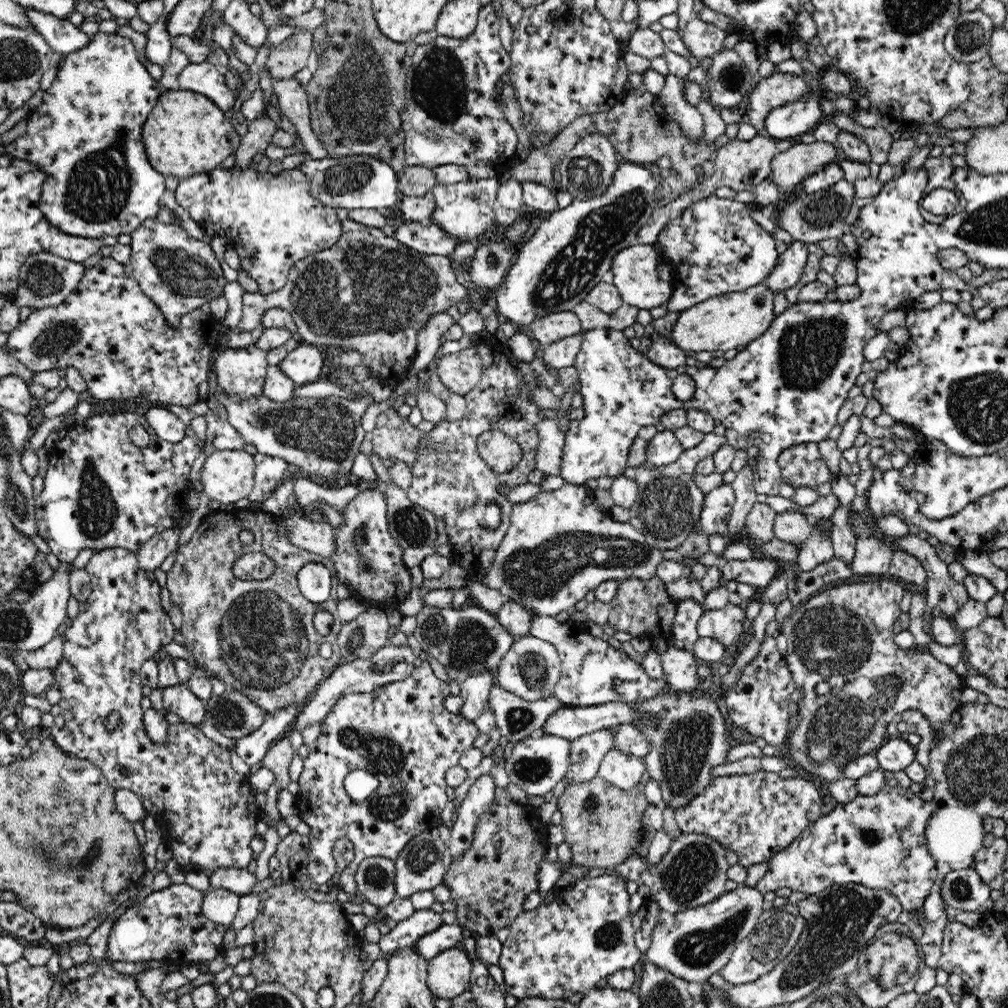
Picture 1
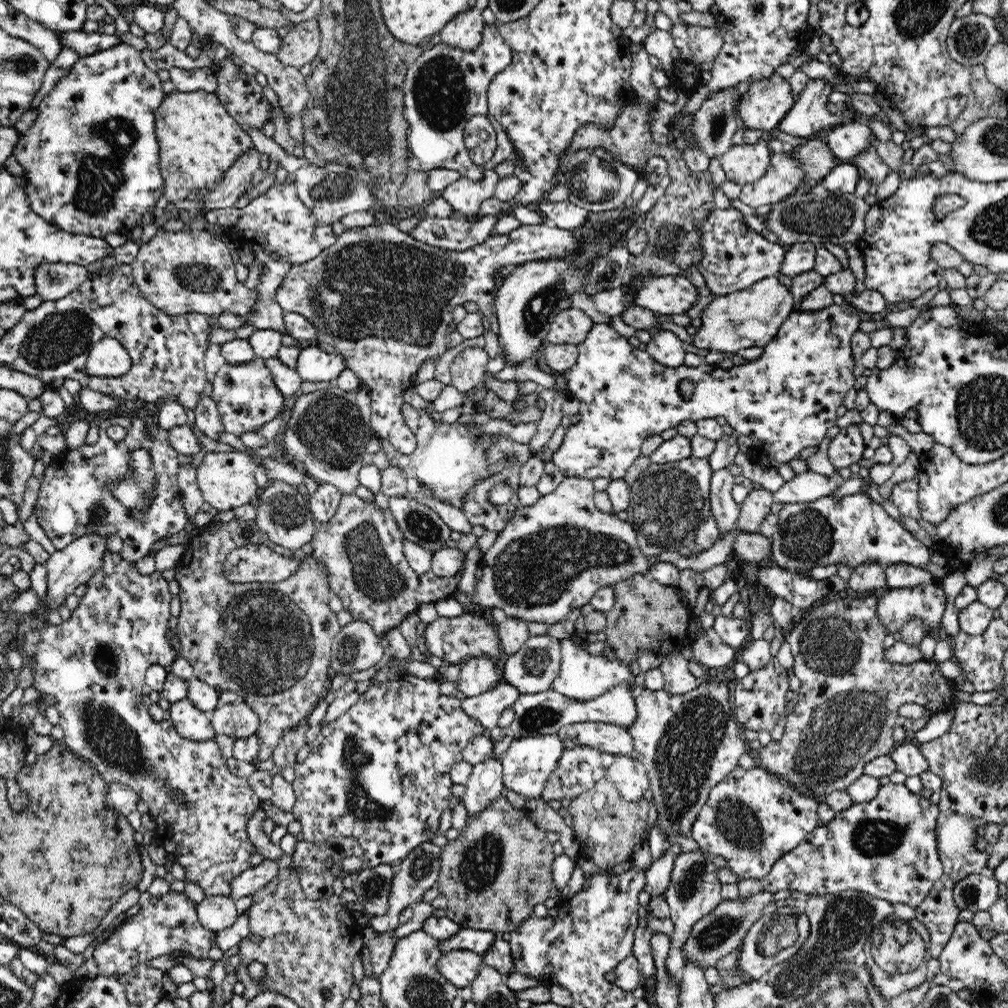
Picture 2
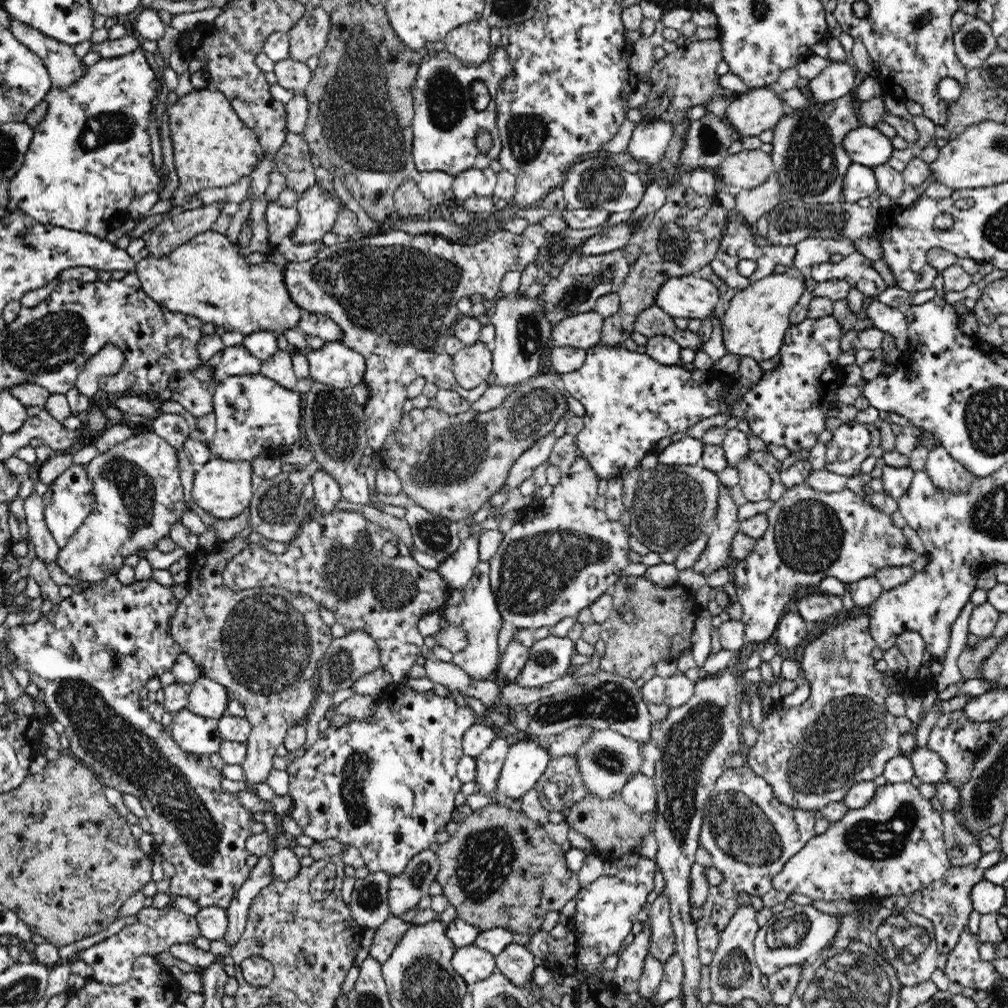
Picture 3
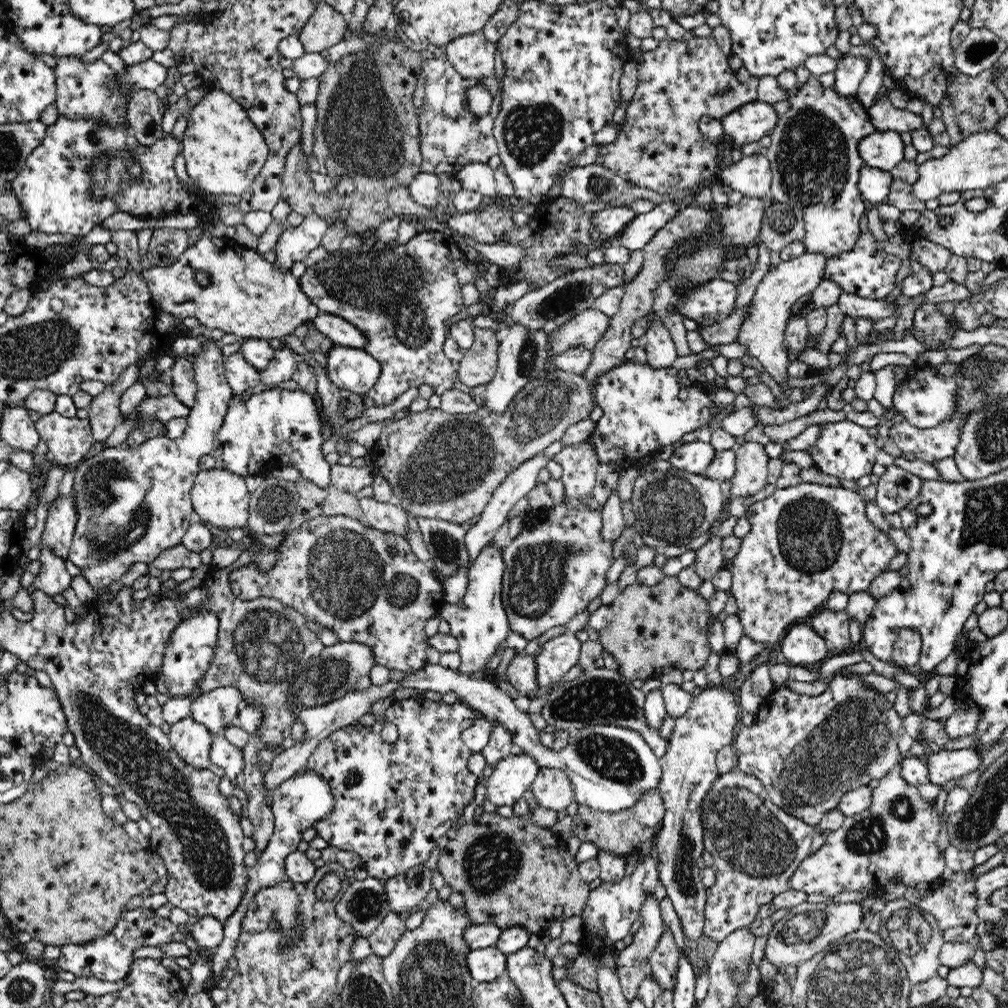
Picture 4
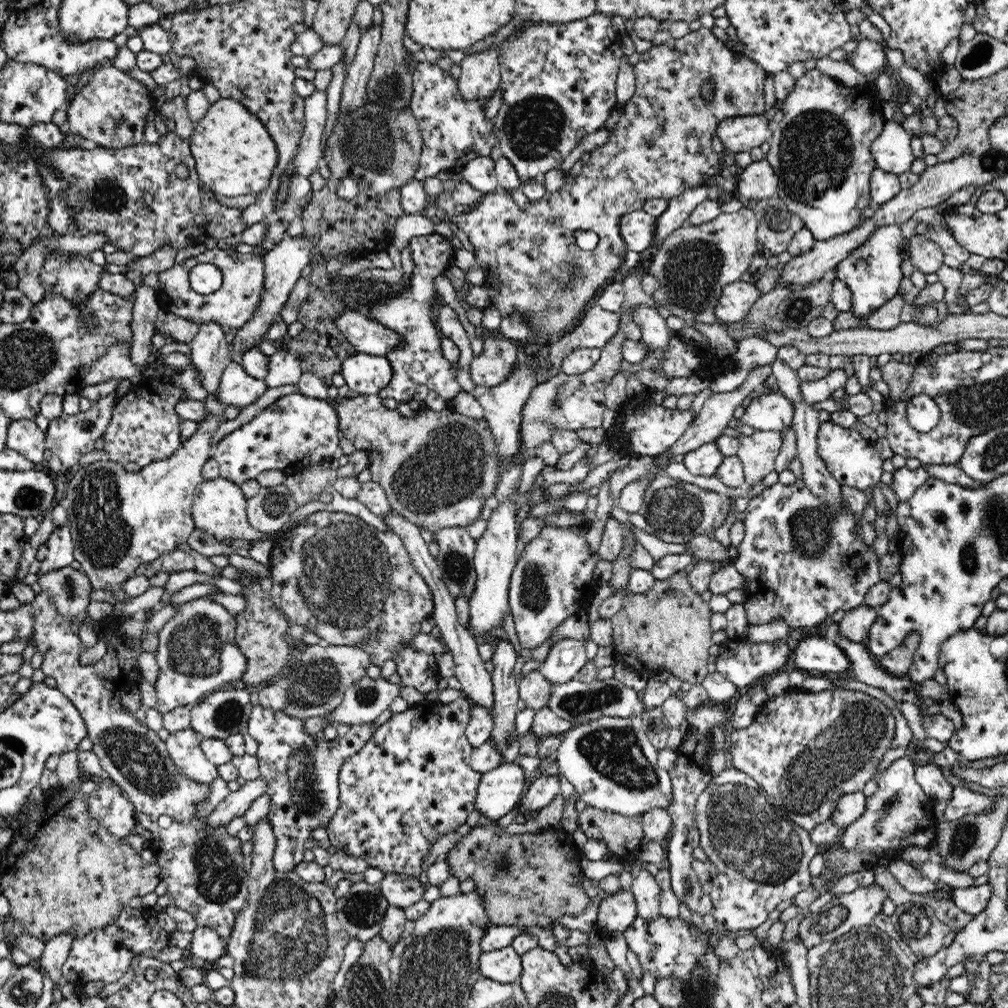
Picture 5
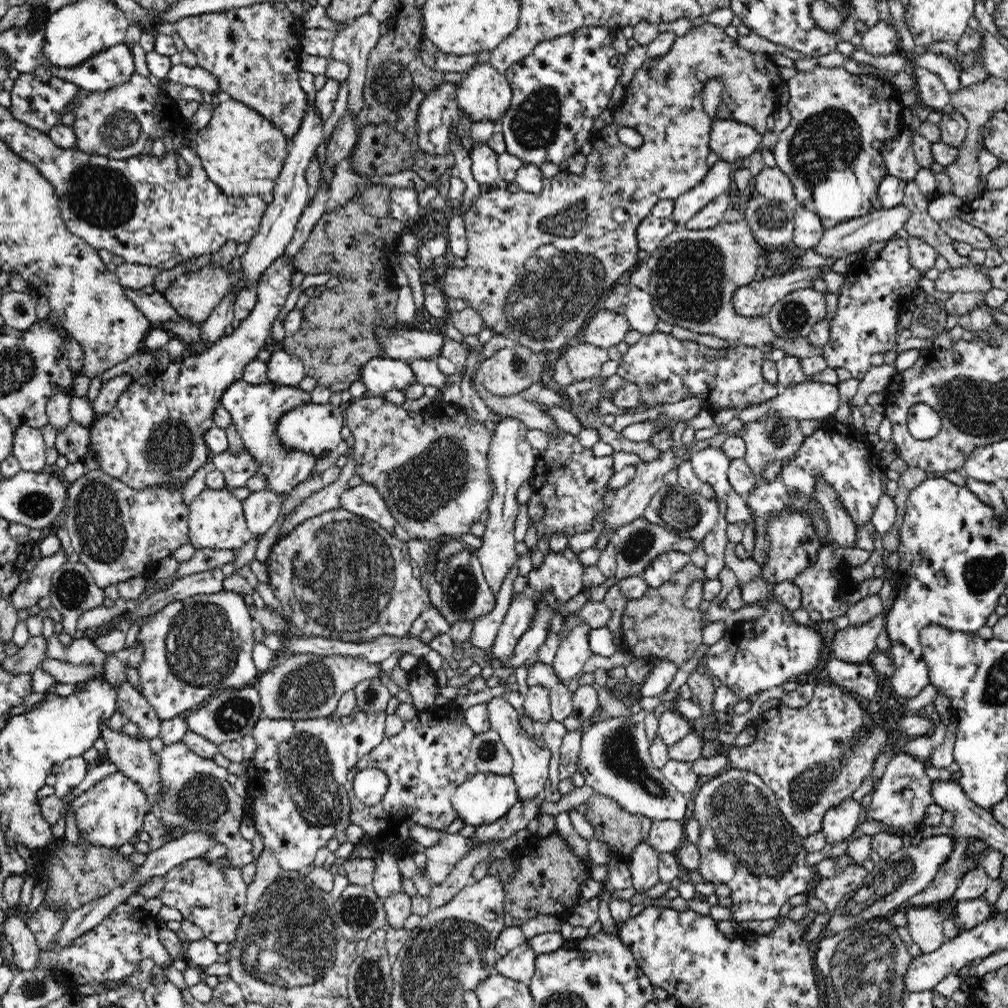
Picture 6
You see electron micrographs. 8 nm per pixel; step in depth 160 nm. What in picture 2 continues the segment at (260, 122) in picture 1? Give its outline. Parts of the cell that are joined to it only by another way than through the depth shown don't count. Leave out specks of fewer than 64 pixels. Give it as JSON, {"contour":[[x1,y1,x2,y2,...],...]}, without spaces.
{"contour":[[248,148,244,154,240,154,234,164,224,172,223,181,213,186,213,191,205,202,205,210,226,208,235,204,252,180,252,174,258,170,261,154,256,148]]}

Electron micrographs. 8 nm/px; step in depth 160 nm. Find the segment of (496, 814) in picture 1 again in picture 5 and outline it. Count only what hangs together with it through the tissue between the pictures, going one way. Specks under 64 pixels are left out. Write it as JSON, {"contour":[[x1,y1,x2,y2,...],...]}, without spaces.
{"contour":[[491,821,490,824,474,826,447,854,450,875,459,882,472,881,474,890,484,901,486,917,491,925,512,926,525,930,529,927,552,928,564,914,578,916,582,914,592,900,582,887,585,877,580,869,580,860,584,858,582,851,572,841,572,835,561,829,548,833,509,834]]}

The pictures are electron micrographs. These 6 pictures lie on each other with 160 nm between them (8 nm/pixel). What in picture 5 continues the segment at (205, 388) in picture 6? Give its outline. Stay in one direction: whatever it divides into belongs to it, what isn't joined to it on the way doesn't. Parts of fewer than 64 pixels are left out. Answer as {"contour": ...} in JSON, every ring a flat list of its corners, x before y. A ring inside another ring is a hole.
{"contour":[[286,234,280,242,275,243,263,256,265,264,265,281,264,290,261,296,258,310,252,315,252,322,248,322,242,330,235,332,236,340,234,344,230,346,230,360,238,360,244,355,250,348,259,347,261,338,264,334,268,333,272,324,280,319,281,311,285,306,286,300,296,280,300,278,302,274,302,268,308,266,311,259,311,250,313,249,313,240,309,239,309,236,302,234,301,236,291,236],[144,378,139,385,116,402,109,425,105,428,103,439,108,459,120,463,125,470,140,470,151,461,169,458,182,444,180,422,174,405,185,400,185,392,175,388,170,382,157,378]]}

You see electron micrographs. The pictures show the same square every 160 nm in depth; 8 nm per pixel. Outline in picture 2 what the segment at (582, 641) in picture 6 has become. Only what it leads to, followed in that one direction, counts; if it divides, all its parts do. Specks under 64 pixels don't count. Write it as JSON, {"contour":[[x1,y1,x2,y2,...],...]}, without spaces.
{"contour":[[549,634,531,636,514,654,508,654,503,668,505,682,516,687,518,694,538,694,550,690,554,679,558,676,558,674,546,674,552,654,561,654,560,639]]}

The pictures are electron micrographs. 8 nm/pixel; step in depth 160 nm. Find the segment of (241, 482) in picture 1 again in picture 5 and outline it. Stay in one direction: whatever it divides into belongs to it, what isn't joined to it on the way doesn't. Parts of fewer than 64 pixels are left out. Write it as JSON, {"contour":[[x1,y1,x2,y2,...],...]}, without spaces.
{"contour":[[218,476,218,478,214,478,214,480,204,480,204,482,200,482,198,484,198,488,194,490,194,496,192,498,192,516,195,522,195,527,200,528,200,530,205,530,206,532,209,532,212,534,212,536,215,536,218,540,222,540,223,538,232,538,233,540,238,540,238,538,241,538,242,540,248,540,248,541,272,541,272,543,277,539,277,537,267,537,267,535,263,532,260,532,259,530,256,530,250,523,247,517,247,498,242,492,242,489,240,489,240,485,236,484,235,482,232,482,230,479,222,478]]}

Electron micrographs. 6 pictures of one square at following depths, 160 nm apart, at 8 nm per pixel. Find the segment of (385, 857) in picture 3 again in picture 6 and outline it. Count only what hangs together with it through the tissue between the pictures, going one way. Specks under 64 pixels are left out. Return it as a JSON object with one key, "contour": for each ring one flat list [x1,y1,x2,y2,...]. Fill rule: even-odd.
{"contour":[[455,705,417,710,414,718,405,720,397,734,385,736,348,770,345,790,349,796,351,810,349,822,362,827,362,845,372,845,376,854,388,852,397,859,416,854,413,847,420,844,411,835,411,829,422,826,444,830,459,818,452,797,454,790,470,780,476,770,470,758,471,742,475,737,466,724,463,709],[378,769,388,777,388,791,378,805,368,807,354,793,353,780,357,772]]}

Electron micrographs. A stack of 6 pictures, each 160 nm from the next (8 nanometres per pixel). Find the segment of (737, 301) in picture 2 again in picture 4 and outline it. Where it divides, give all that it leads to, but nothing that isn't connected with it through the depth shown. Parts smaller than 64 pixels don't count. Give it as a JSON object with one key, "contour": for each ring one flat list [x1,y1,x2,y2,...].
{"contour":[[804,253,789,261,781,261,776,267,764,275,754,290,754,296,746,305,744,323,739,327,738,337,734,344,747,349,747,356,756,358,766,369,770,377,782,388,786,389,788,374,788,358,784,349,784,333,787,323,793,314,794,303,805,294,812,292,824,274,826,257,820,253]]}

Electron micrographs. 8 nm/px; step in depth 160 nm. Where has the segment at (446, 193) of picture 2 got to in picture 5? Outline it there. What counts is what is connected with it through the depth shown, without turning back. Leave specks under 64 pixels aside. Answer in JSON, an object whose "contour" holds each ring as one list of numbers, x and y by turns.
{"contour":[[478,157,468,161,460,171,462,180,470,183,483,194,494,192,498,188,495,175,495,162,491,157]]}

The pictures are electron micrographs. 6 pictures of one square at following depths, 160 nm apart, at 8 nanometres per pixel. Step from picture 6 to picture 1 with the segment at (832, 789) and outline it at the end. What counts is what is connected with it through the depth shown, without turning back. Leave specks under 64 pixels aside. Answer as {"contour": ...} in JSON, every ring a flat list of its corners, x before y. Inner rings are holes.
{"contour":[[882,576,879,580,869,580,861,582,845,581,838,586,828,588,821,594,815,595,813,598,807,600,806,603,798,604,791,610,790,616,784,618,781,622,780,632,786,637,787,640,787,652,785,659,790,669,791,675,795,680,798,692,800,692,800,700,798,702,798,716,794,718,792,723,792,736,790,736,788,744,790,756,788,760,791,765,798,768,802,775,806,775,813,780,822,781,825,784,834,782,838,778,843,778,840,773,840,766,848,764,852,758,862,755,873,754,882,743,888,739,886,734,886,726,891,721,893,713,902,713,908,708,914,708,922,712,924,718,928,720,929,726,932,729,932,744,937,745,943,738,948,738,954,730,956,730,956,722,951,720,952,714,959,712,961,704,961,694,967,687,965,679,958,675,954,671,954,666,948,666,943,662,940,662,924,645,914,645,912,648,902,649,900,646,894,643,895,634,892,631,894,624,897,622,900,613,900,602,904,594,905,589,900,585,899,581,890,579,888,576],[818,681,826,681,830,686,830,692,827,696,818,697,814,692,814,686]]}

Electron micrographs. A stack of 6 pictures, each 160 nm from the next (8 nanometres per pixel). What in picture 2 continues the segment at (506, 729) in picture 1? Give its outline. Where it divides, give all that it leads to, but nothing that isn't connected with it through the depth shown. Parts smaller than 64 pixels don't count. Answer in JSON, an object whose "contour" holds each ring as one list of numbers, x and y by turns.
{"contour":[[626,683,587,701,568,698,552,688,538,694,519,694,516,702,510,706,514,710,514,719,509,725,508,734,514,739,557,734,563,726,582,722,607,722,629,729,636,718,635,693,630,691,630,685]]}

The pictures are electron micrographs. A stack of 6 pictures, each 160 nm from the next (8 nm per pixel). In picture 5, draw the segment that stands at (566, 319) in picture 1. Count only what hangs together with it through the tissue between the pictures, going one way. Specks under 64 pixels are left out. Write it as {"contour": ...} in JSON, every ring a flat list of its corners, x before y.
{"contour":[[598,304,586,310,578,326,550,340,550,362,561,368,568,354,577,349,602,349,617,334,620,314,603,310]]}

